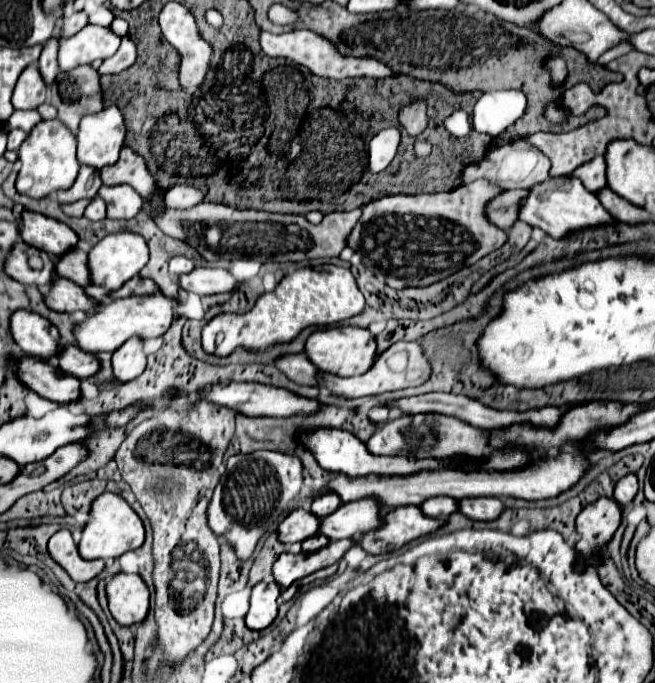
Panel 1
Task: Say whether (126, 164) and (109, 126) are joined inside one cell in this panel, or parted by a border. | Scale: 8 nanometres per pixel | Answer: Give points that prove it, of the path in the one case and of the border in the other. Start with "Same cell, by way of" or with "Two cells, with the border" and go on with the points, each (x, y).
Two cells, with the border (99, 170), (101, 170), (101, 168), (104, 168), (105, 166), (112, 166), (113, 164), (116, 164), (120, 156), (120, 151), (123, 149), (124, 145)

